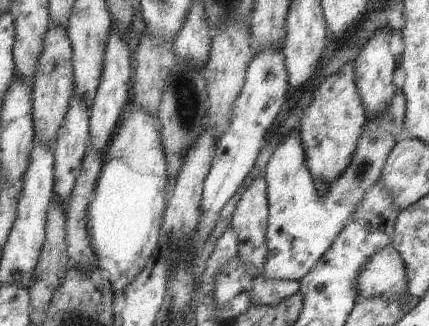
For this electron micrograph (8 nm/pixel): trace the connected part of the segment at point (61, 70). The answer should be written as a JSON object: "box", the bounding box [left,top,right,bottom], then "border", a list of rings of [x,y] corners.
{"box":[32,24,75,145],"border":[[[50,24],[46,35],[46,49],[40,58],[38,73],[34,79],[32,102],[34,103],[34,126],[36,137],[45,145],[55,145],[59,130],[66,123],[66,115],[70,111],[75,91],[74,48],[68,30]]]}

